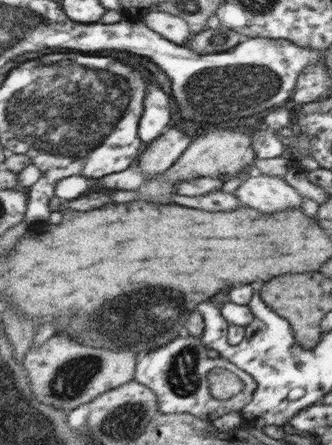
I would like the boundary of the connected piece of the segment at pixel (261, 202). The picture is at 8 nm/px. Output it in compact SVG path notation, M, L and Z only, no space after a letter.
M254 172L237 188L237 198L241 204L257 208L261 212L285 210L299 206L302 196L283 178L283 174L261 175Z

